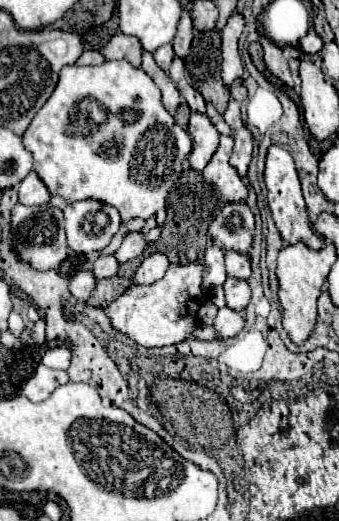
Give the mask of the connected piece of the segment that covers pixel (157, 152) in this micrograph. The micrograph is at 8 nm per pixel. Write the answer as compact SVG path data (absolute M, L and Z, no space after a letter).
M105 61L89 67L65 65L61 69L57 87L23 133L23 145L33 153L33 169L51 195L61 195L67 203L97 199L119 209L121 219L149 219L163 209L169 189L181 175L183 159L191 151L191 135L163 107L161 89L153 85L153 79L141 67L133 67L129 61Z

